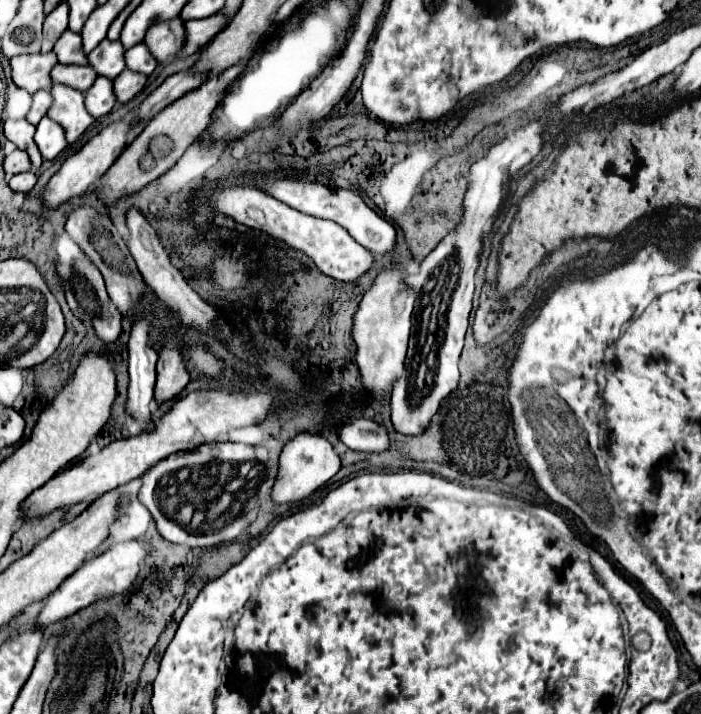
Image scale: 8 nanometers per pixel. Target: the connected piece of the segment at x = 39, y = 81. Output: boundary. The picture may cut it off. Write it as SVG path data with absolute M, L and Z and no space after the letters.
M55 52L15 56L11 58L11 78L19 88L25 88L29 94L35 94L37 90L49 90L53 86L51 68L55 64Z

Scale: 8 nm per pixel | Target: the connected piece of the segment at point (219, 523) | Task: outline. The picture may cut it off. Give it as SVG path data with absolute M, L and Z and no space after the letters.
M201 444L191 452L175 452L145 472L139 500L149 508L165 540L189 548L213 548L235 540L247 528L245 514L253 508L263 480L265 466L255 460L253 446Z

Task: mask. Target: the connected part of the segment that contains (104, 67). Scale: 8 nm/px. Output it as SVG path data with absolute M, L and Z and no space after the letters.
M101 40L99 46L89 54L89 64L97 70L99 76L105 78L117 78L125 70L125 60L123 60L123 44L119 40Z

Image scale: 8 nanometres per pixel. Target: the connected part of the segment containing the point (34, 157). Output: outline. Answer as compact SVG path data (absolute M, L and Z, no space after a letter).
M7 120L3 124L3 128L5 128L5 138L11 140L19 150L25 150L29 154L31 164L33 164L33 172L37 172L43 162L43 156L41 156L37 144L33 142L35 126L29 124L27 120Z

